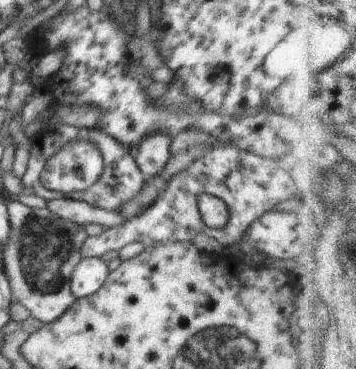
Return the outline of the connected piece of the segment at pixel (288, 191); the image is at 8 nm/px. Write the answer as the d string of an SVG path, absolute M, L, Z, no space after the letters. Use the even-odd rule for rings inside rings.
M213 144L202 156L176 173L167 182L166 188L152 201L147 209L135 217L126 218L118 226L107 228L100 235L88 236L81 248L83 258L101 257L109 251L119 251L129 243L151 245L157 242L190 242L199 232L217 239L225 247L233 246L246 236L252 223L265 211L284 201L288 206L296 204L295 183L279 161L263 159L245 153L237 147ZM200 193L219 197L227 206L229 218L223 228L209 228L201 219L196 201Z

